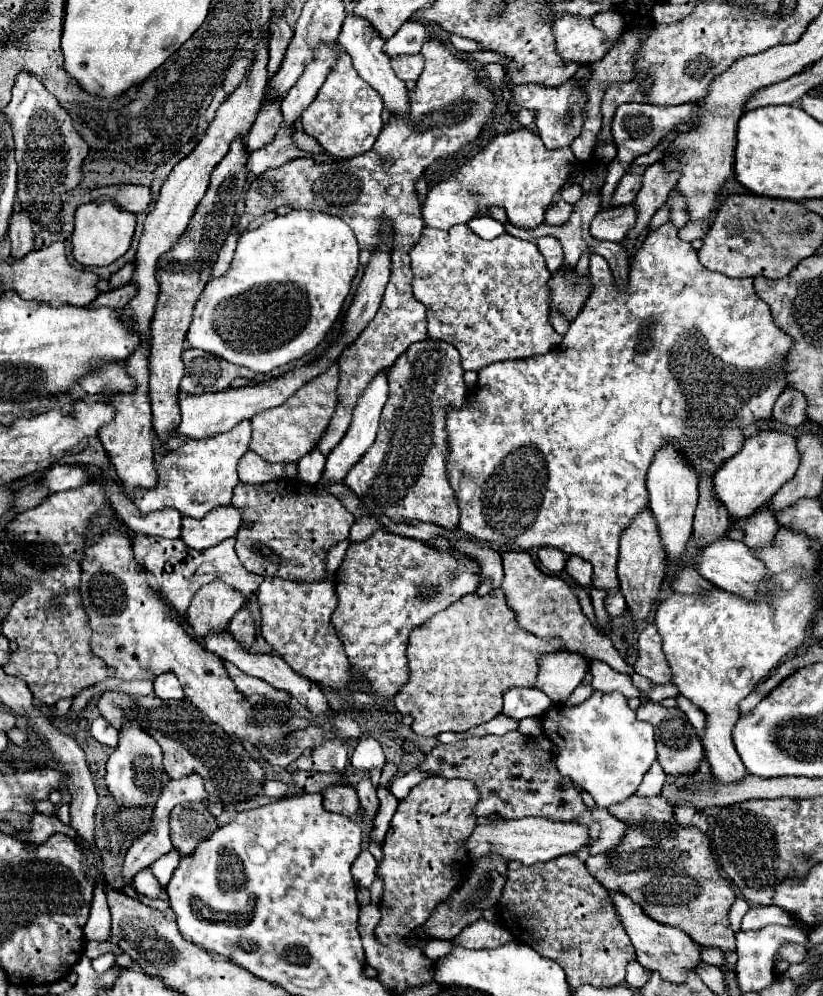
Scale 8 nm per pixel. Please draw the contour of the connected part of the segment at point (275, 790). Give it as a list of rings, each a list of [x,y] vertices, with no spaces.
[[[266,780],[262,785],[262,791],[267,796],[275,799],[281,799],[286,796],[288,786],[280,781]]]

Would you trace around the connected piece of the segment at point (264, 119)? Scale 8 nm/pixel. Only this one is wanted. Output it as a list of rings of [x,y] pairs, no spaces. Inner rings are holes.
[[[268,101],[268,105],[264,105],[250,129],[250,133],[244,139],[246,151],[252,153],[256,149],[262,149],[266,143],[270,143],[276,135],[276,131],[280,129],[282,123],[282,113],[280,113],[280,101]]]

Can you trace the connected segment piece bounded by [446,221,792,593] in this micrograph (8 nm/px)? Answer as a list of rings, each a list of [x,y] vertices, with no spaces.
[[[670,221],[648,233],[648,237],[642,241],[642,247],[636,251],[630,263],[628,285],[624,289],[614,285],[608,261],[600,255],[590,257],[590,275],[594,289],[578,317],[570,323],[560,349],[550,350],[542,357],[536,355],[528,359],[502,361],[480,369],[474,399],[468,395],[462,409],[448,409],[448,473],[450,485],[460,505],[460,529],[464,533],[498,547],[514,545],[522,549],[522,541],[530,541],[534,547],[556,547],[568,555],[578,555],[590,561],[594,567],[592,587],[614,593],[618,591],[618,541],[630,521],[648,507],[646,473],[656,451],[662,449],[668,441],[676,441],[678,449],[686,455],[686,461],[698,471],[698,475],[714,475],[730,457],[742,449],[746,439],[744,429],[756,421],[768,421],[772,417],[772,405],[786,389],[784,355],[792,347],[792,339],[774,325],[770,309],[766,309],[764,301],[754,293],[752,279],[730,279],[726,275],[704,269],[698,261],[696,249],[678,237],[678,229],[670,225]]]

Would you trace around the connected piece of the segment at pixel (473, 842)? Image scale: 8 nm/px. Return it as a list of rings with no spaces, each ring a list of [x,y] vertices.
[[[524,817],[524,819],[502,819],[488,825],[476,825],[470,839],[464,843],[464,847],[470,851],[474,859],[494,853],[504,857],[506,861],[522,861],[524,865],[534,865],[538,861],[550,861],[560,855],[576,853],[580,847],[590,845],[590,833],[588,827],[582,823],[570,823],[570,821],[552,821],[546,817]]]

